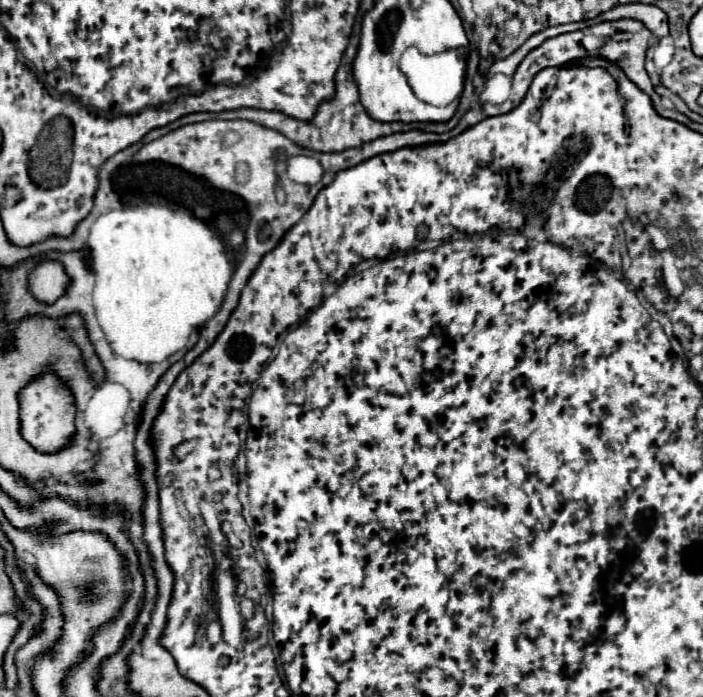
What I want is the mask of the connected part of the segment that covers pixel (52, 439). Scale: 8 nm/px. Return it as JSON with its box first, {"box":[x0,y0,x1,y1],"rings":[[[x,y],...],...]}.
{"box":[18,369,76,453],"rings":[[[48,369],[44,373],[38,373],[30,383],[22,387],[22,393],[18,393],[20,433],[22,439],[38,453],[56,453],[70,447],[72,435],[76,433],[74,395],[68,385],[66,387],[58,387],[58,385],[66,385],[66,381]]]}

